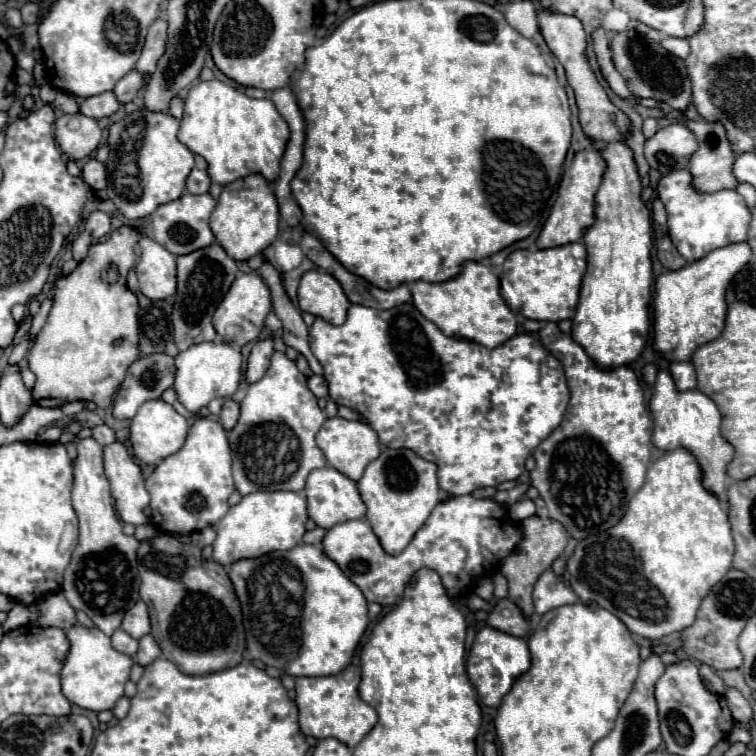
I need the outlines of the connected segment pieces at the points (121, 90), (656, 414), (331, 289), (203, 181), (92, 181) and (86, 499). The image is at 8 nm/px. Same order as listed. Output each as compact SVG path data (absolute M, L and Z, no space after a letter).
M130 71L128 75L124 75L124 77L114 85L112 93L114 93L114 95L116 95L116 99L124 105L124 103L132 101L132 99L138 95L138 91L140 91L140 87L142 87L142 81L144 81L144 79L146 79L146 77L144 77L142 73Z
M660 369L648 407L650 407L652 419L654 419L652 443L664 451L678 449L678 447L690 449L704 469L704 487L708 491L716 493L722 501L726 501L726 497L724 497L726 467L732 459L734 449L720 433L720 411L718 411L716 403L706 393L702 393L698 389L678 391L670 371Z
M312 269L304 273L298 287L298 307L300 311L322 317L332 325L342 325L350 307L342 285L326 271Z
M196 155L196 165L188 177L188 185L186 185L186 191L188 193L194 193L194 195L200 195L200 193L208 193L208 187L210 187L210 175L208 175L208 165L206 165L206 159Z
M88 159L88 163L82 167L82 177L94 191L106 189L106 167L98 159Z
M94 437L80 439L78 457L72 463L72 503L80 521L80 541L72 553L70 565L64 571L62 593L68 603L76 611L84 611L102 633L112 635L122 623L124 609L130 609L138 601L140 575L136 569L136 549L140 543L122 531L102 463L102 445Z

